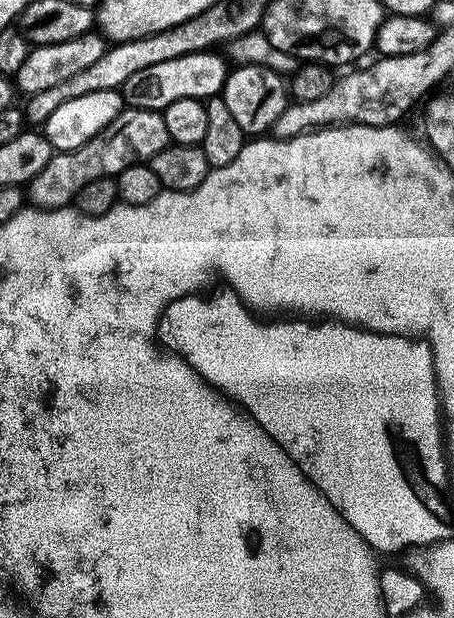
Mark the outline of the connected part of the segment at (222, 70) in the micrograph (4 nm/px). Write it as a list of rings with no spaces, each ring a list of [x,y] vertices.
[[[197,52],[159,62],[150,68],[141,69],[129,77],[121,88],[122,98],[130,108],[143,108],[149,111],[164,111],[172,101],[183,97],[210,99],[218,96],[225,85],[229,67],[217,55],[218,52]]]

